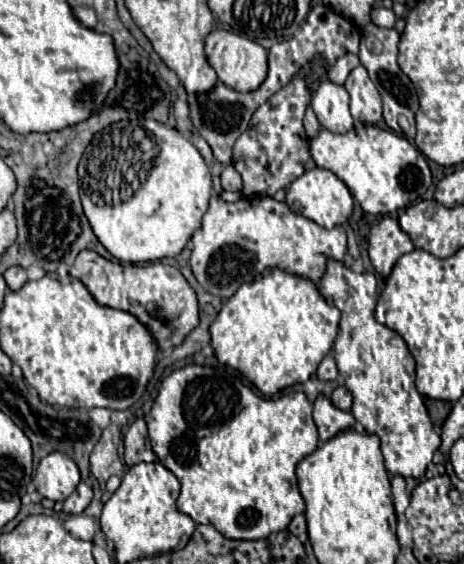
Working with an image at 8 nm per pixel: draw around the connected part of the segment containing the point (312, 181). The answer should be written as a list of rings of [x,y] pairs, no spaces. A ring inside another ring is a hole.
[[[311,168],[307,170],[303,176],[299,176],[289,188],[287,188],[287,200],[289,208],[313,222],[317,222],[323,228],[335,228],[339,224],[343,224],[351,212],[353,212],[353,196],[349,192],[349,188],[345,186],[345,182],[341,178],[337,178],[331,170],[325,168]]]

